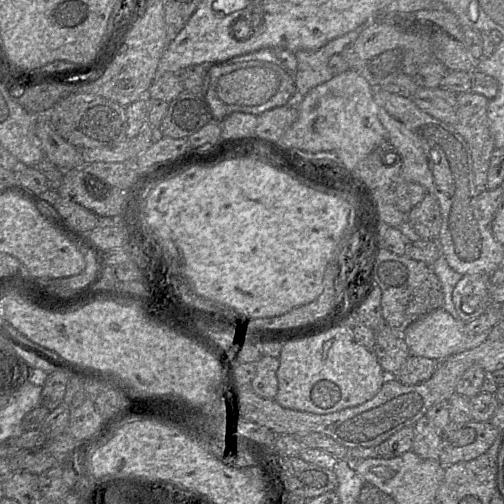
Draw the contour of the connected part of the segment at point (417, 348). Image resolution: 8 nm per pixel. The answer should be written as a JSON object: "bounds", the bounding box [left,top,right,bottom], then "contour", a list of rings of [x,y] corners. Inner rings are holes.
{"bounds":[403,308,489,361],"contour":[[[439,308],[409,324],[403,329],[403,334],[410,355],[442,361],[451,355],[479,346],[486,340],[489,333],[469,336],[465,332],[465,323],[455,319],[443,308]]]}

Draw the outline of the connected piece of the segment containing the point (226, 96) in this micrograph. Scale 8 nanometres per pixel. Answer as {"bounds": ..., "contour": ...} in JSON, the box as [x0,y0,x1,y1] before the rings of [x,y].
{"bounds":[216,65,279,116],"contour":[[[263,65],[244,67],[222,75],[216,92],[230,106],[243,106],[244,114],[258,116],[259,105],[275,95],[279,87],[277,73]]]}

